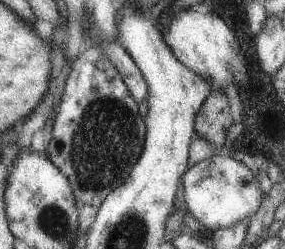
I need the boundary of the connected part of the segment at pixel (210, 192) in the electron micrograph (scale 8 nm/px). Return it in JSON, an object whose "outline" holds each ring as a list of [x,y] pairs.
{"outline":[[[215,156],[191,165],[182,183],[188,211],[211,231],[233,227],[245,218],[255,220],[255,215],[264,202],[265,194],[259,187],[255,173],[245,163],[230,156]]]}

